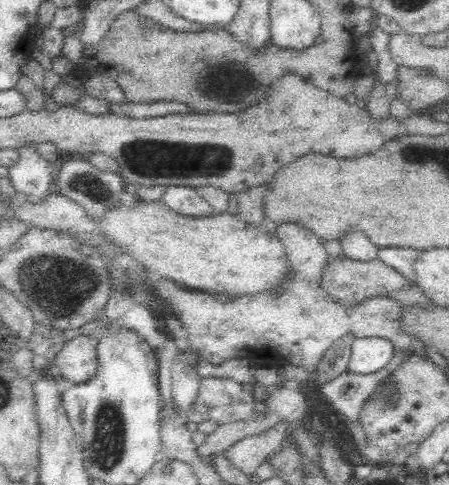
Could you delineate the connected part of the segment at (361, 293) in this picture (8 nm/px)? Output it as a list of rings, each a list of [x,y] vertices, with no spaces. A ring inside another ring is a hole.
[[[343,255],[341,258],[330,258],[327,273],[324,274],[324,287],[331,292],[335,298],[344,299],[353,305],[360,303],[367,297],[382,296],[408,287],[403,274],[386,265],[379,258],[371,262],[351,260]]]

